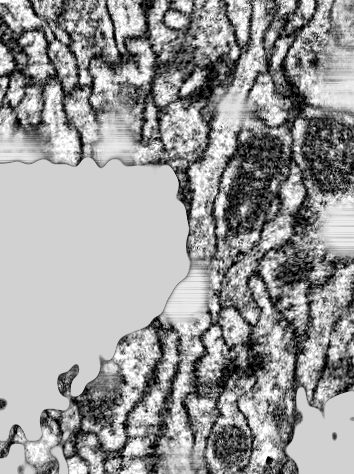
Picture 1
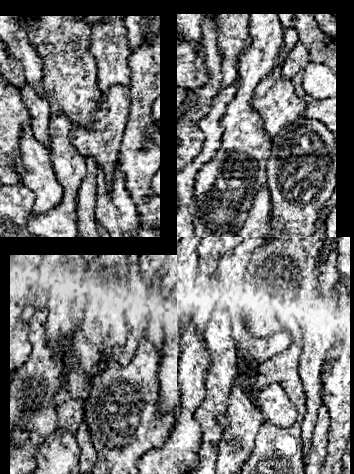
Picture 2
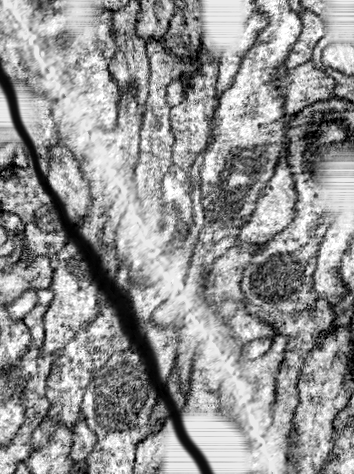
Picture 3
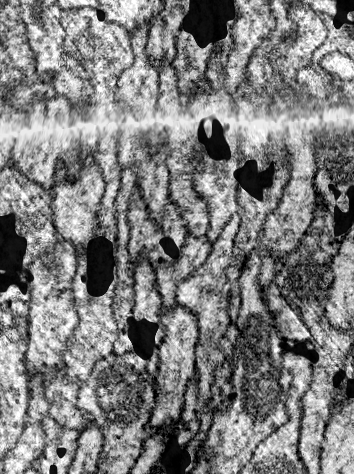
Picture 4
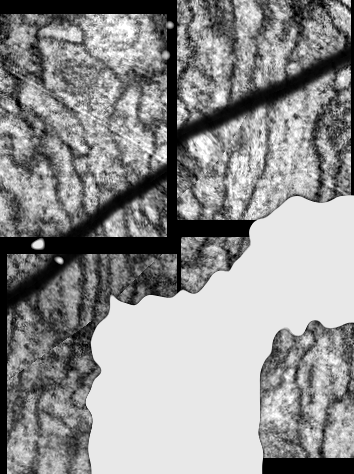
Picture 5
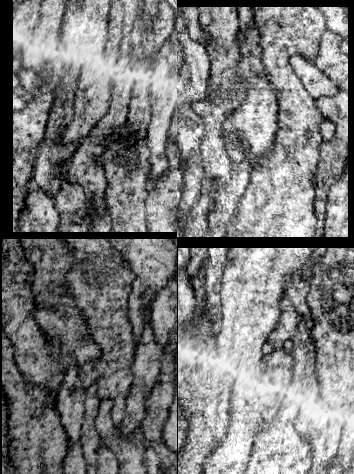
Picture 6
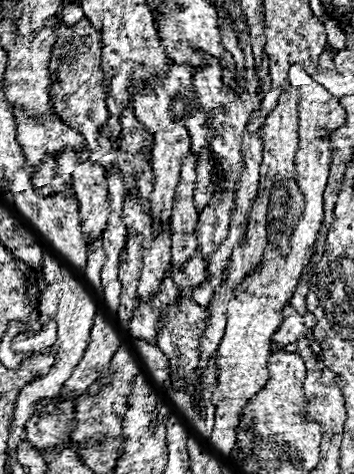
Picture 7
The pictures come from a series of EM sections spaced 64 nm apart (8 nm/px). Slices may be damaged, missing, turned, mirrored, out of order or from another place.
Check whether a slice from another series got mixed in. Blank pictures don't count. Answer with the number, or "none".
none

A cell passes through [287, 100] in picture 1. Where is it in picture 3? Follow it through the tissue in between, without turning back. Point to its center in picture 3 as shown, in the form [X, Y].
[303, 85]

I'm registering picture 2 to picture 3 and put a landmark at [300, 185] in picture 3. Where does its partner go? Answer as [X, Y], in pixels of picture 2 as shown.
[279, 202]

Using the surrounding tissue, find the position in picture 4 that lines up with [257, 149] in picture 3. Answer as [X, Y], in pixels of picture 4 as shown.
[284, 140]

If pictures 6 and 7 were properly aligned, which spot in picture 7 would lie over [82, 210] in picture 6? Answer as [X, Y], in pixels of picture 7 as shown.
[82, 449]

